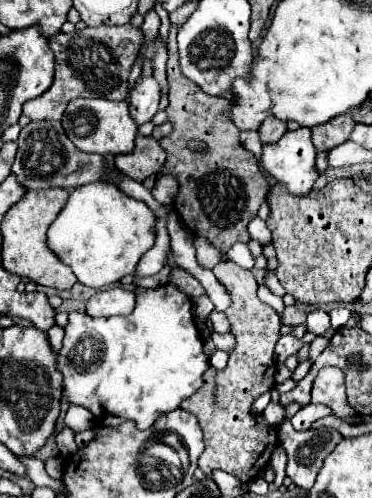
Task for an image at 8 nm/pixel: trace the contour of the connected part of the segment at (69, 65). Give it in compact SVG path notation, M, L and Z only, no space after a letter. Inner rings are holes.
M86 26L72 34L56 34L50 40L50 48L56 56L54 84L38 98L24 104L24 114L30 120L62 120L64 108L76 98L128 98L128 74L142 46L142 30L138 26Z

